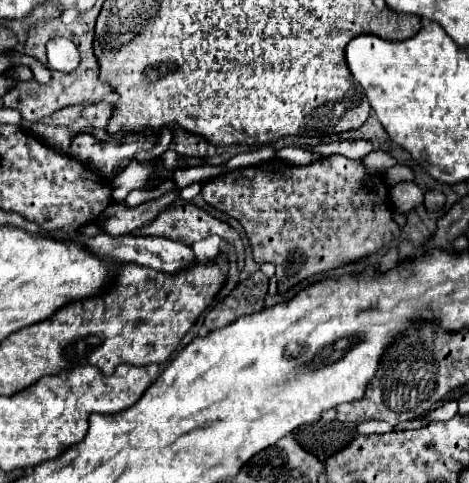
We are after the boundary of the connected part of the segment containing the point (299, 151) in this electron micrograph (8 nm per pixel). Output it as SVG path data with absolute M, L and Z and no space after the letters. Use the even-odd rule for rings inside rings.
M282 147L276 151L276 157L290 161L290 163L298 163L298 165L306 165L306 163L312 163L316 159L322 159L322 155L314 155L302 147Z

